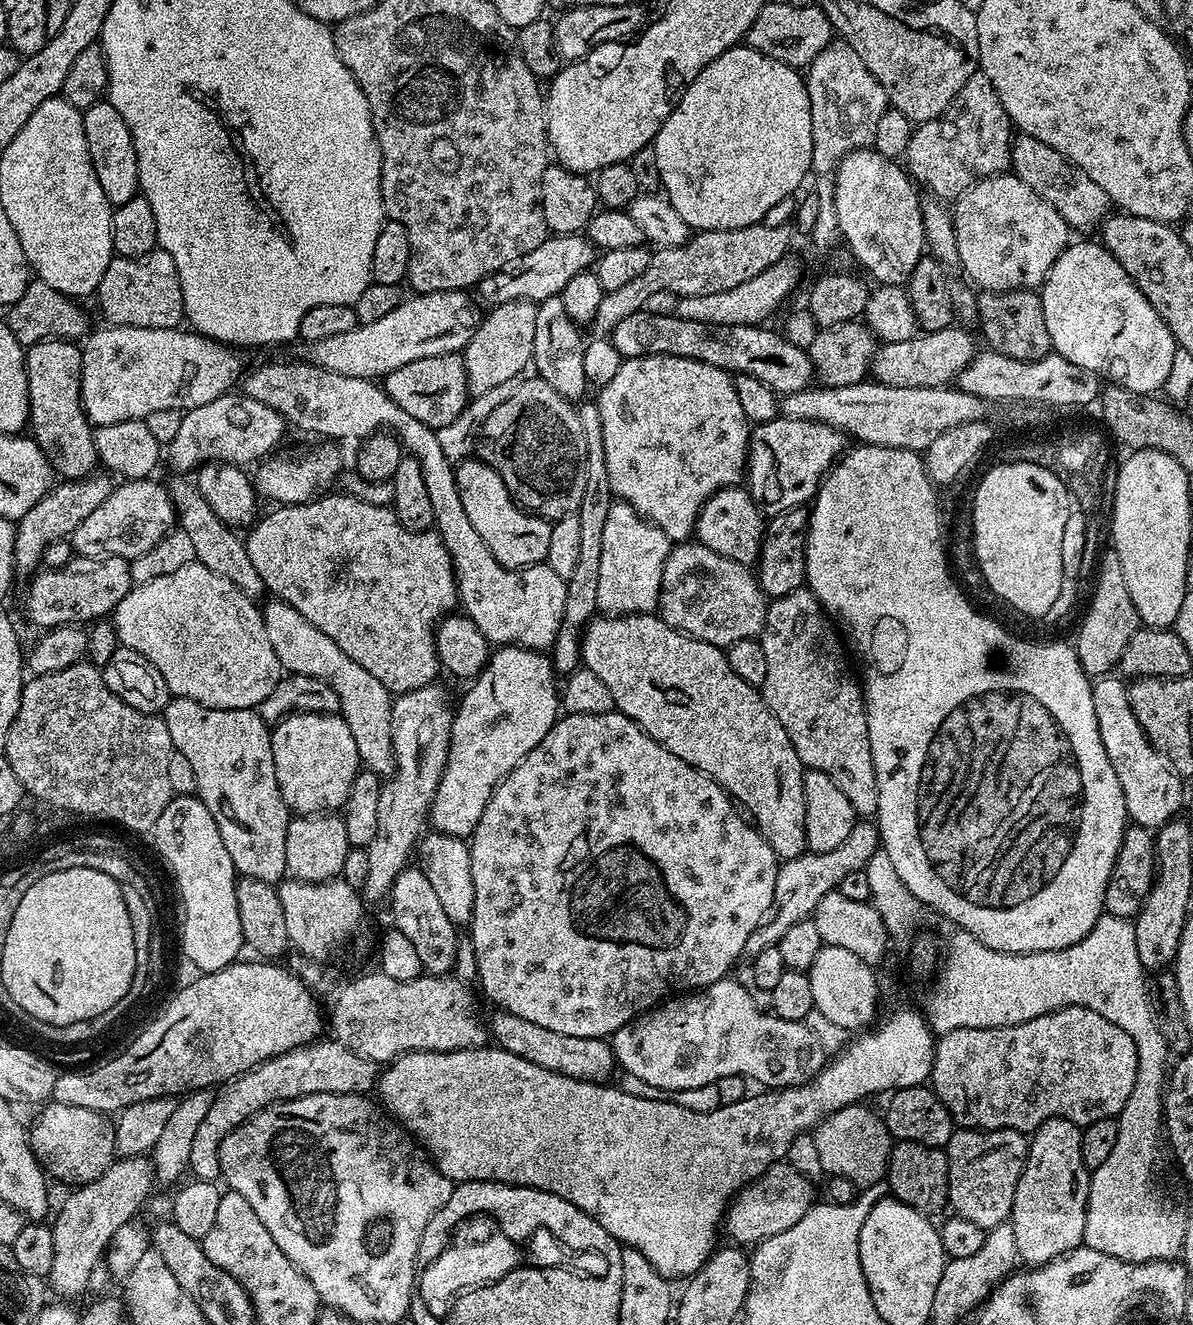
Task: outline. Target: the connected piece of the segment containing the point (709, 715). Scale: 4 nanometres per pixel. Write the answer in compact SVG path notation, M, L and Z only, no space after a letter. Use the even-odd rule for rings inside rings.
M600 614L588 621L583 629L580 642L580 658L583 667L594 670L594 674L598 674L598 679L610 690L610 694L616 703L615 711L621 712L624 716L629 716L647 736L654 738L654 742L658 742L666 750L670 750L670 754L678 754L678 758L682 758L682 762L690 762L690 766L694 766L699 772L721 784L733 801L747 813L756 831L763 836L770 846L770 850L774 850L774 854L781 861L804 855L808 846L806 842L806 794L802 794L805 766L798 758L786 730L782 730L782 722L778 722L778 718L774 718L774 714L762 699L761 693L755 687L743 681L730 668L725 649L715 648L713 644L707 644L686 635L684 632L674 630L656 614L633 614L631 616Z

